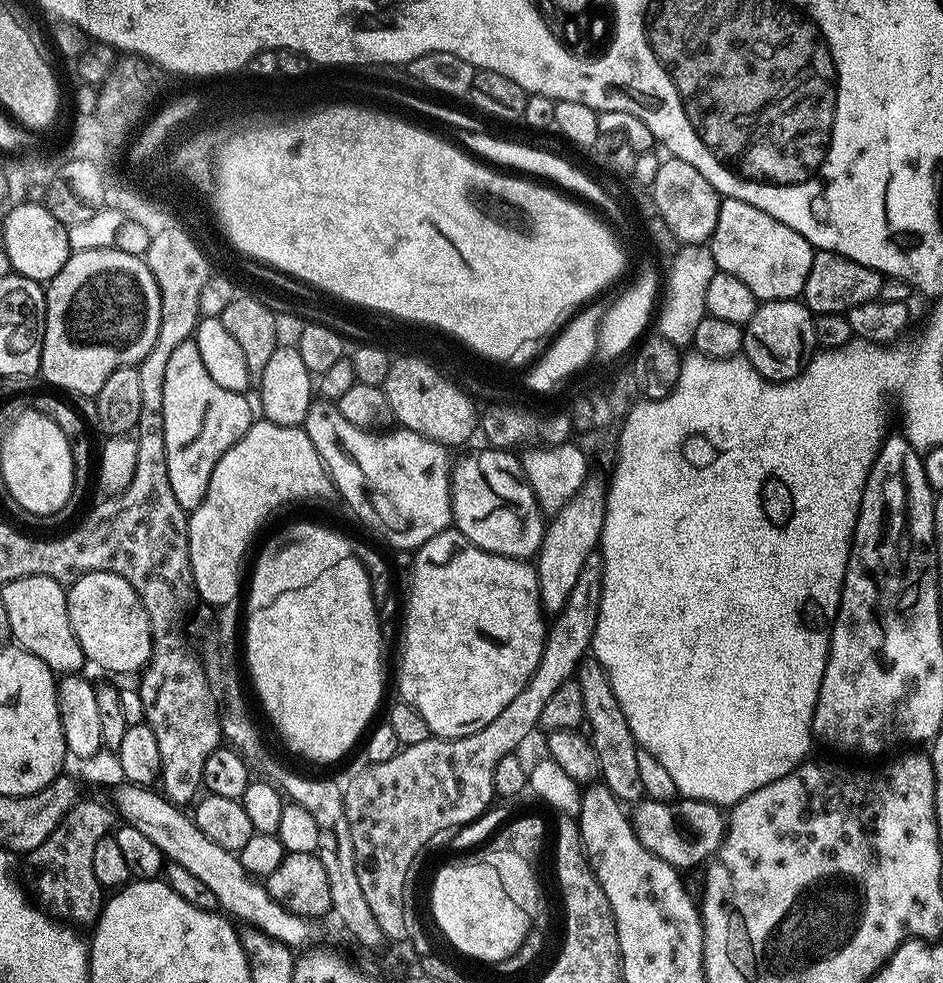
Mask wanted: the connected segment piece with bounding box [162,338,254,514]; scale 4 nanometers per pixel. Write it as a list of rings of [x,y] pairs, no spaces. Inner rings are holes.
[[[195,339],[184,341],[170,356],[162,387],[165,464],[170,474],[170,490],[178,498],[178,506],[192,513],[202,502],[214,466],[246,434],[254,422],[249,397],[242,392],[218,386],[198,354]]]

